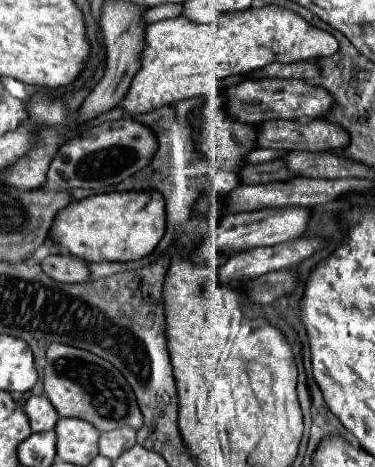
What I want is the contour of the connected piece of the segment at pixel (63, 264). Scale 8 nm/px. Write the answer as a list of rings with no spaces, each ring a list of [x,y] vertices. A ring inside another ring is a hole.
[[[49,254],[43,258],[41,268],[47,276],[57,282],[87,282],[89,270],[87,264],[69,254]]]

